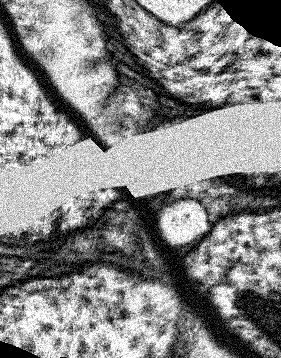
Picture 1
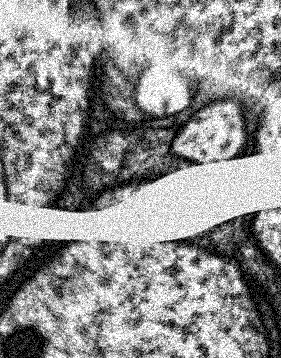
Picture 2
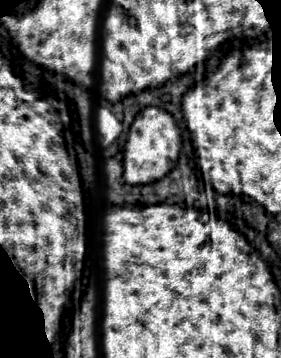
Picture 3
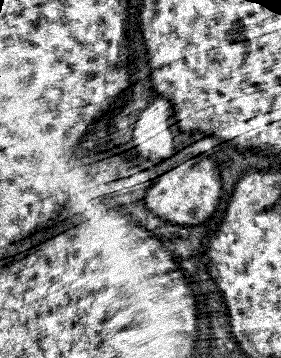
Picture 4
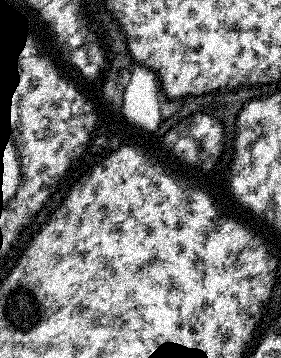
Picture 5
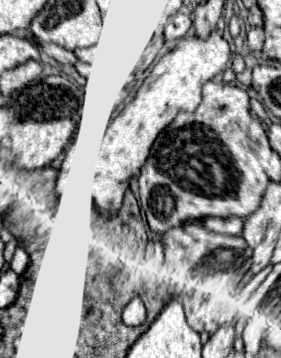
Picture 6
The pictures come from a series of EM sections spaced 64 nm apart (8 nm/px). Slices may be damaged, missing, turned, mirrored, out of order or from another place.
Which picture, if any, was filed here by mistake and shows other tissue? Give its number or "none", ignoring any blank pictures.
6

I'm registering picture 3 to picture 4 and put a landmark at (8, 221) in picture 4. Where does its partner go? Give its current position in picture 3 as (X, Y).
(49, 283)

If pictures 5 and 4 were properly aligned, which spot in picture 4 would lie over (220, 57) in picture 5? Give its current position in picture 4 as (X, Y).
(236, 108)

